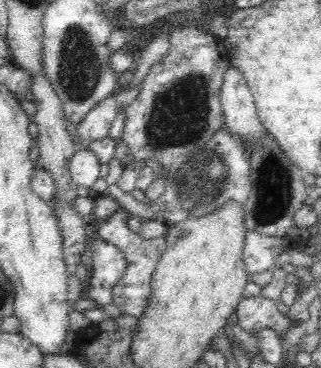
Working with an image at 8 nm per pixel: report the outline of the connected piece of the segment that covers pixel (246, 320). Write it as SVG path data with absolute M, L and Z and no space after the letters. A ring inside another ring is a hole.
M261 295L240 299L236 308L239 326L249 334L272 328L282 339L292 327L290 318L277 309L276 301Z

